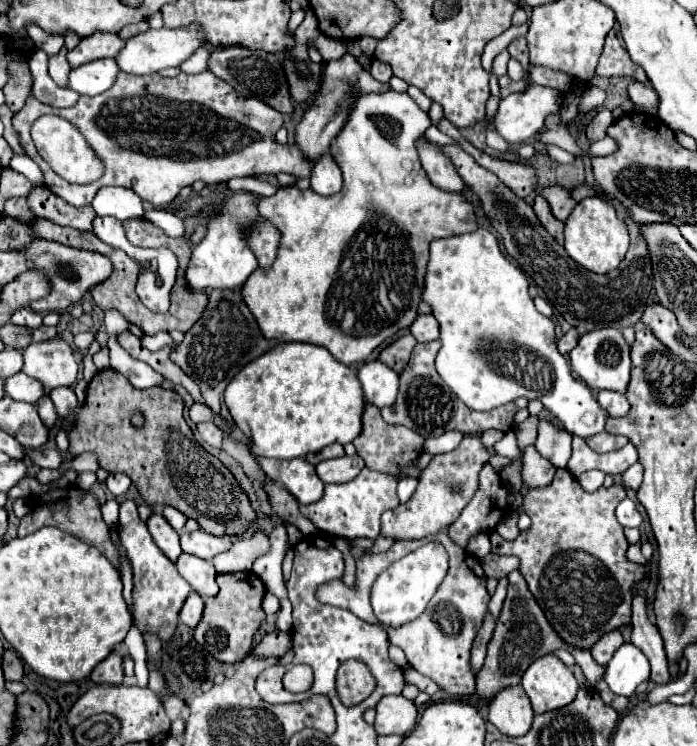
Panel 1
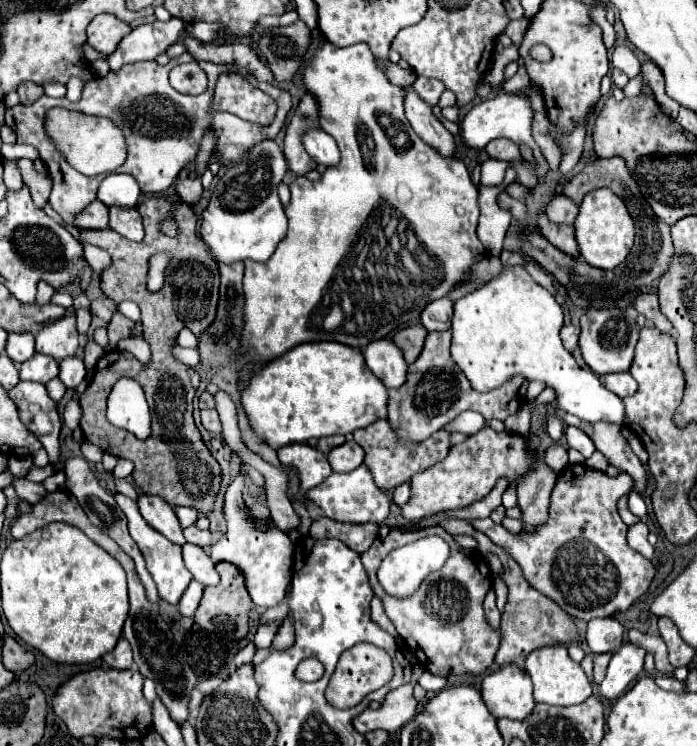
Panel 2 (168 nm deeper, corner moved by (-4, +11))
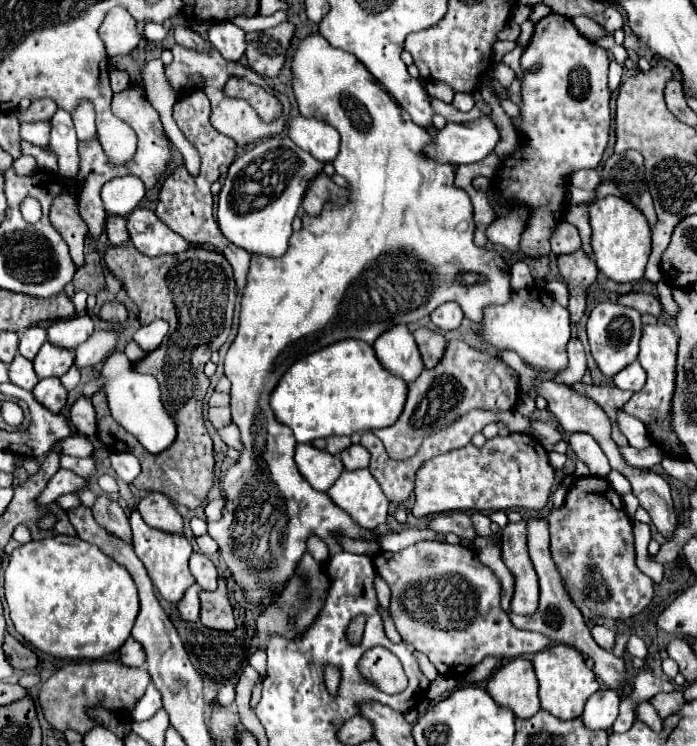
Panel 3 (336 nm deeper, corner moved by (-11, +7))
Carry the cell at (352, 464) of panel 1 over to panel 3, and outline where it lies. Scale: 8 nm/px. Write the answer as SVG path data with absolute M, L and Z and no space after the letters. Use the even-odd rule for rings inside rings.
M353 444L341 452L341 460L345 464L345 470L367 468L369 466L369 452L361 444Z

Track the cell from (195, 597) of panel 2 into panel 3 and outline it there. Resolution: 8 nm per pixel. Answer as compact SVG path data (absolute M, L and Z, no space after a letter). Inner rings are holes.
M193 584L193 586L185 592L183 600L177 604L181 618L187 620L187 622L197 622L197 620L199 620L199 592L201 592L199 584Z

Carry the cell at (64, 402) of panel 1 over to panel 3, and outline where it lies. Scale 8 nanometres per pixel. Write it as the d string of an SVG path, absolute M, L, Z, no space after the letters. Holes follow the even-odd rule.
M115 330L93 332L93 336L75 350L75 366L79 370L93 368L95 364L105 360L105 356L109 356L115 350L115 344L117 344L117 332Z

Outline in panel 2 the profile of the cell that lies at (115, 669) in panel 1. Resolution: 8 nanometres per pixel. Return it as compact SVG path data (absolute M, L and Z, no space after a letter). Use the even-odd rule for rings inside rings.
M120 638L118 644L116 644L116 648L112 652L108 652L102 658L102 662L106 666L110 666L110 668L120 668L120 670L130 668L130 664L132 664L132 648L130 648L130 642L124 640L124 638Z

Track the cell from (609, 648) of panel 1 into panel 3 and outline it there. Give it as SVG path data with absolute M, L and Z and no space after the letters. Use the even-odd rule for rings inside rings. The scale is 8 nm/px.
M595 624L595 626L591 626L591 634L593 634L595 642L597 642L601 648L613 650L613 644L615 644L615 632L611 632L611 630L605 628L605 626Z

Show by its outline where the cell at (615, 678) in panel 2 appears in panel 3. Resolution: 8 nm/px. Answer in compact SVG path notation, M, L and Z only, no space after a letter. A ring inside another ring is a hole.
M611 688L595 692L585 704L583 722L593 730L599 728L607 730L619 716L619 702L621 702L619 692L611 692Z

